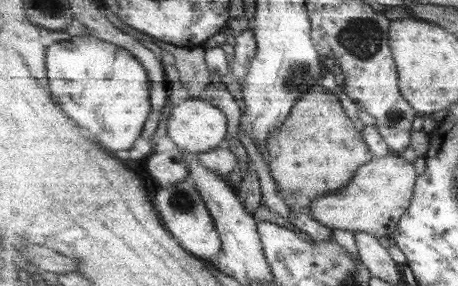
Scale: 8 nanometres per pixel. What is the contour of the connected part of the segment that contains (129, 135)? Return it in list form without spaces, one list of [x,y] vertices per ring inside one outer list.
[[[90,33],[86,36],[72,36],[69,40],[61,40],[48,46],[47,70],[46,81],[50,81],[54,99],[62,105],[62,109],[66,109],[66,113],[70,117],[74,117],[74,121],[78,121],[78,125],[82,125],[84,129],[90,129],[92,137],[113,154],[134,149],[150,113],[152,113],[150,88],[153,83],[144,64],[131,51],[115,43],[98,39]]]

